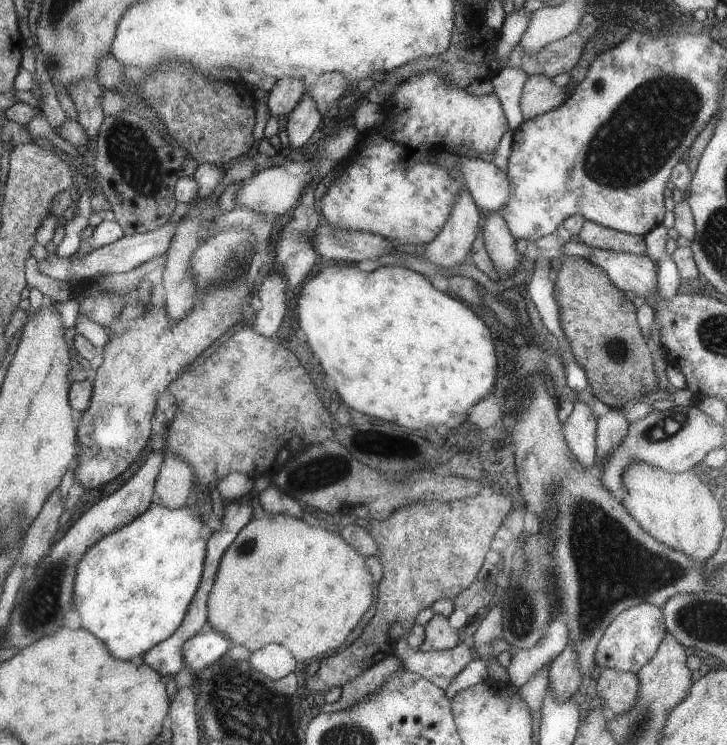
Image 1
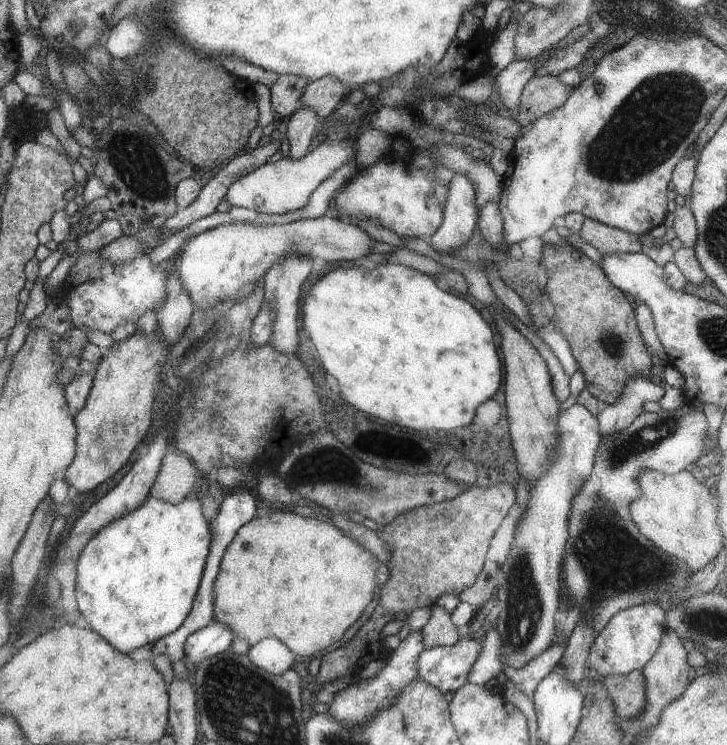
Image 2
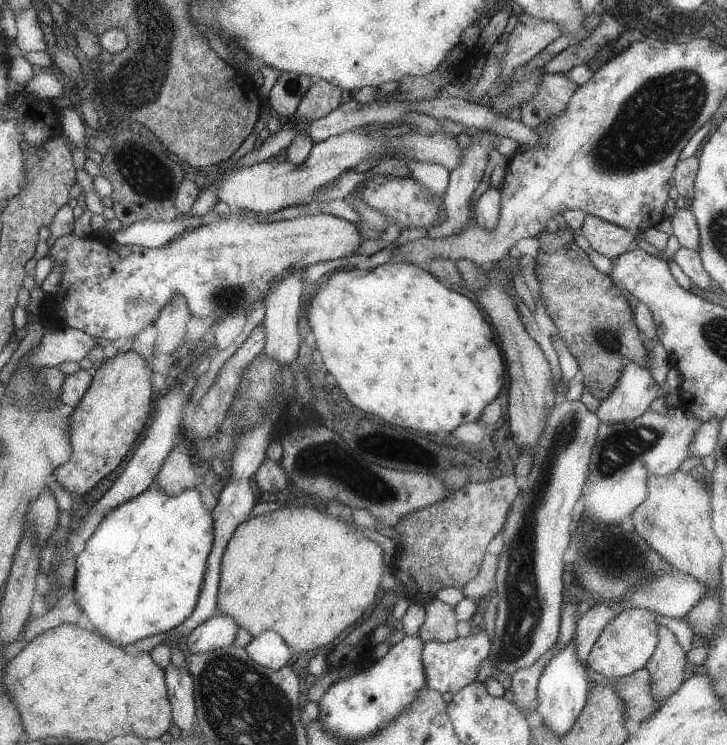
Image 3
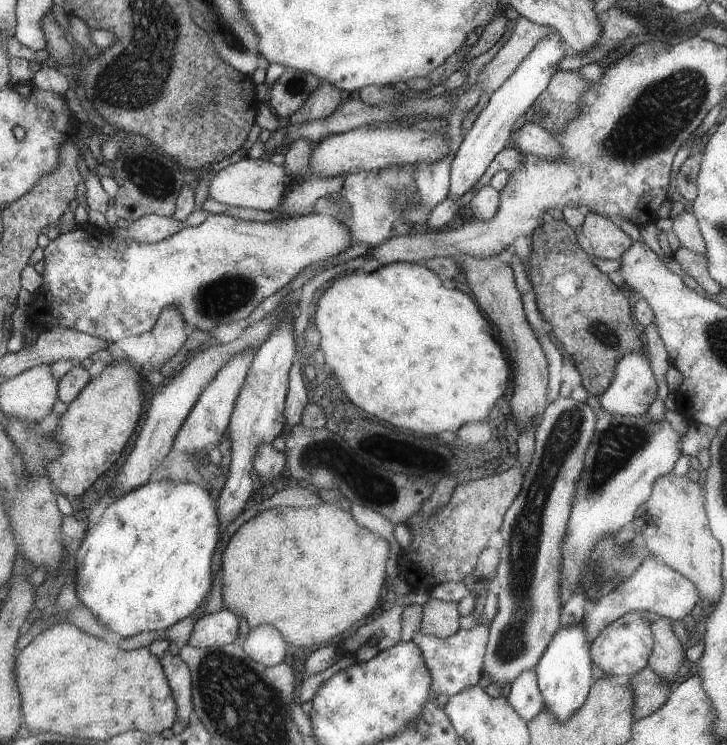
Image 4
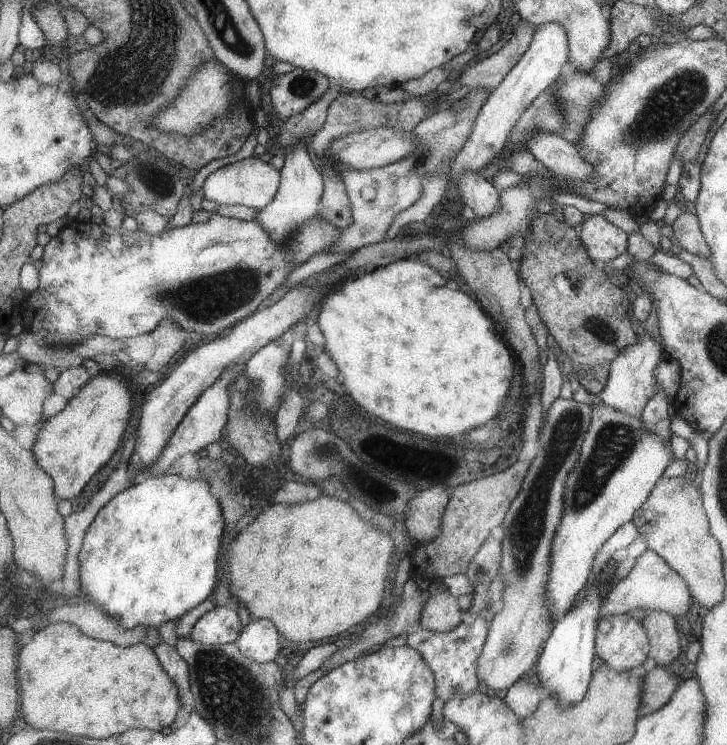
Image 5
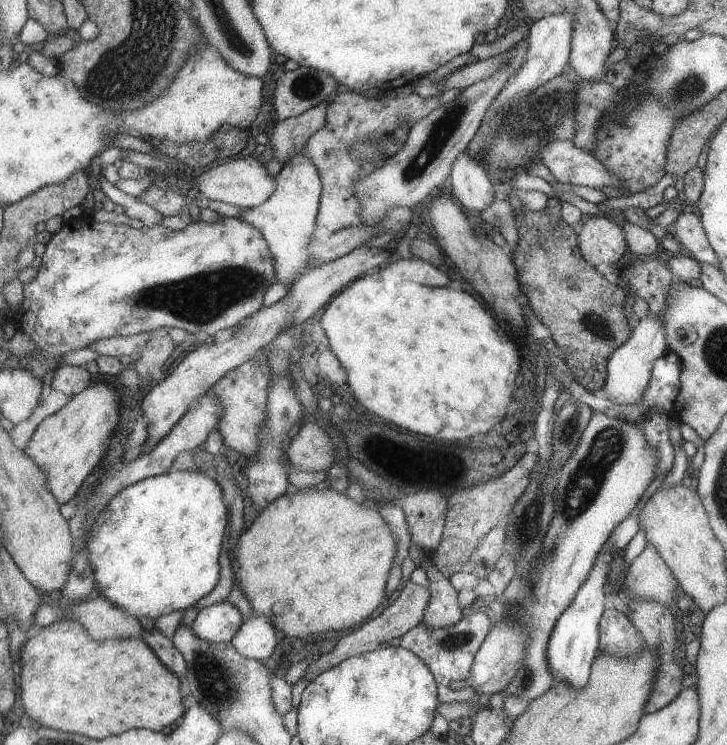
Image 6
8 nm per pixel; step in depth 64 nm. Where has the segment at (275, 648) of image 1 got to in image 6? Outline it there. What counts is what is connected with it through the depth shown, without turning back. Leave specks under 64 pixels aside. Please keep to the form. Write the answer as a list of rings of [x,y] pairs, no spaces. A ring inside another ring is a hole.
[[[257,615],[256,618],[242,623],[238,633],[231,638],[230,644],[244,658],[264,661],[271,656],[275,644],[279,642],[279,637],[268,618]]]

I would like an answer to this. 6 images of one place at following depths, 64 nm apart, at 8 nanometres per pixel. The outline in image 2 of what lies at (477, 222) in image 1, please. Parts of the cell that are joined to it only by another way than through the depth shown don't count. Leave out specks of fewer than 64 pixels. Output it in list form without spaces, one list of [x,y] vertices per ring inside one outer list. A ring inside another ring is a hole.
[[[454,173],[448,187],[442,225],[431,234],[428,243],[438,253],[451,255],[451,250],[463,246],[476,230],[477,207],[475,190],[467,176]]]

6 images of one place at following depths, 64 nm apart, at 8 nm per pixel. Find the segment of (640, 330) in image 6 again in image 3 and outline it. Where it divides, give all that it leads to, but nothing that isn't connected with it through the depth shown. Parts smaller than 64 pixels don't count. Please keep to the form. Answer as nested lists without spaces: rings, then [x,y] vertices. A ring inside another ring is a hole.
[[[627,363],[618,385],[600,401],[595,415],[601,422],[629,422],[648,411],[649,404],[664,397],[665,391],[653,381],[647,368]]]

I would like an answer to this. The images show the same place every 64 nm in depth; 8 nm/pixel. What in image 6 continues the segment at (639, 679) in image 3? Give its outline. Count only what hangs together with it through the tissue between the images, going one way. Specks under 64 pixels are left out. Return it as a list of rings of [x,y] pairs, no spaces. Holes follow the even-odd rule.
[[[665,658],[659,664],[658,677],[655,678],[654,692],[643,706],[643,713],[653,713],[667,706],[681,692],[681,668],[670,659]]]

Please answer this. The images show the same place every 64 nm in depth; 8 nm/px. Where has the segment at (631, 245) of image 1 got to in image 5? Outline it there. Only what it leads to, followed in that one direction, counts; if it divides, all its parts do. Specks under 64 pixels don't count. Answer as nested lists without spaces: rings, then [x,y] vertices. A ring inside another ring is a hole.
[[[600,214],[585,215],[578,238],[587,258],[594,262],[607,263],[629,246],[627,234],[617,226],[613,228],[613,224]]]

